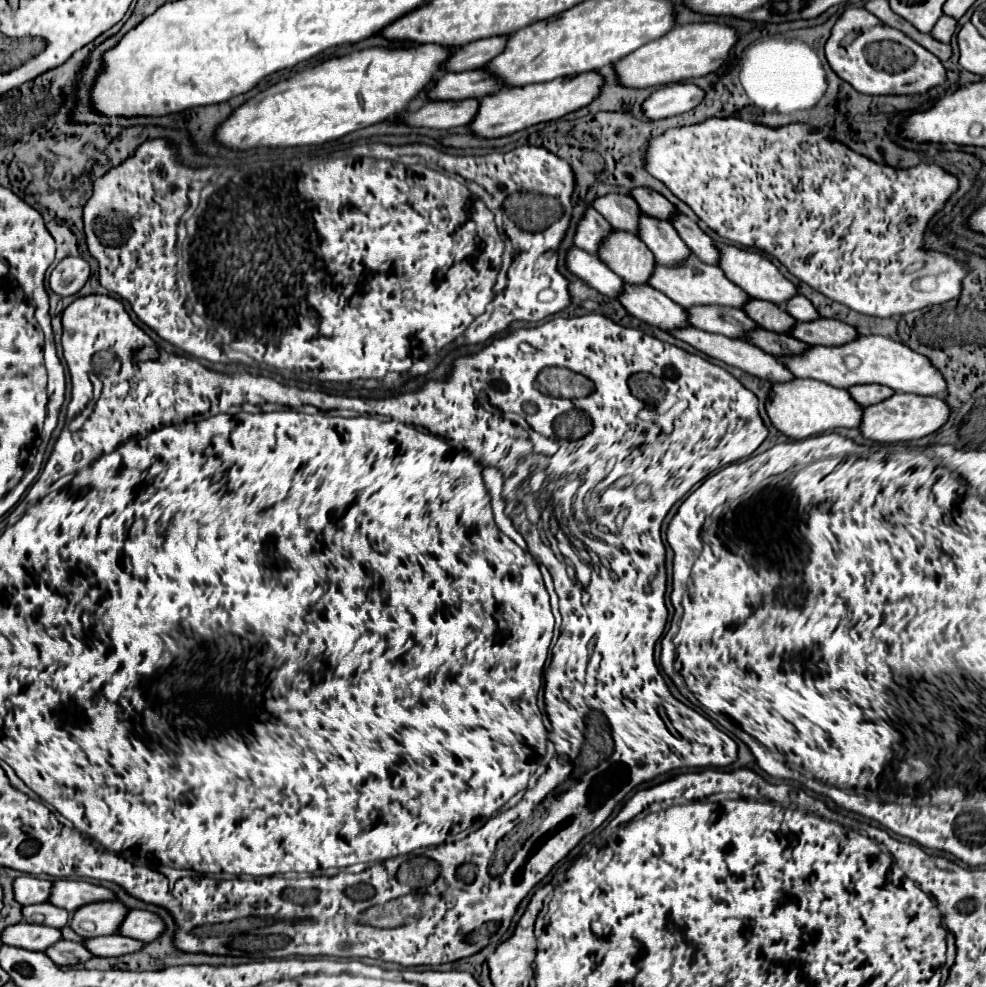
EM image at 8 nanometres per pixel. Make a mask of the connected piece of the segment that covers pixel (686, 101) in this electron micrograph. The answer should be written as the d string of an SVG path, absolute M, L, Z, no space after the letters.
M670 84L654 90L642 102L642 112L648 120L662 120L696 108L702 98L704 90L694 84Z

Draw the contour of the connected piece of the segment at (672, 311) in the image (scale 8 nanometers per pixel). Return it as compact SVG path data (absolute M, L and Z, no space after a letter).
M626 284L620 290L618 302L626 308L634 318L658 326L662 330L682 328L686 326L686 310L676 302L668 300L662 292L656 292L648 284Z

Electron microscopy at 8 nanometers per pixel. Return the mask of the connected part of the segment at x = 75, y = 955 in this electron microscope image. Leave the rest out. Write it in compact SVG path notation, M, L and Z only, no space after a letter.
M58 940L50 948L46 948L44 954L56 966L74 966L74 964L80 964L80 962L92 958L92 954L86 948L82 948L80 942L68 942L68 940Z

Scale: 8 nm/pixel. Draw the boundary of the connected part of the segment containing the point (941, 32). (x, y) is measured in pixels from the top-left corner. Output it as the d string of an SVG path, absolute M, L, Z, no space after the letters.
M940 16L938 22L934 24L934 28L932 28L930 34L932 34L932 38L936 38L938 42L948 44L950 38L952 38L952 34L954 34L954 28L956 28L956 20L954 20L954 18Z

